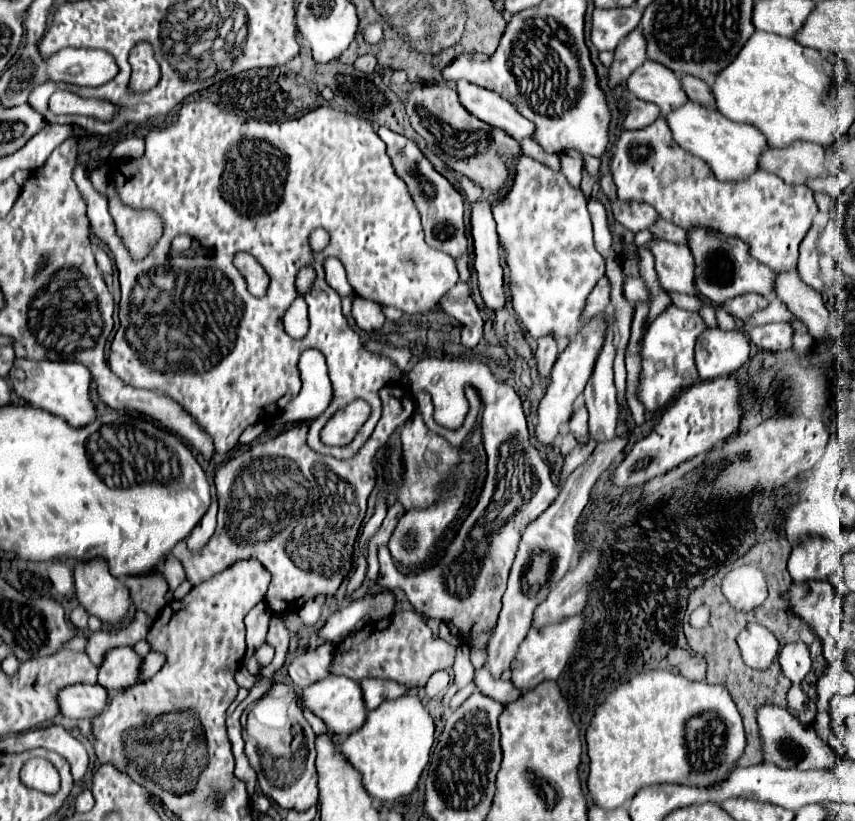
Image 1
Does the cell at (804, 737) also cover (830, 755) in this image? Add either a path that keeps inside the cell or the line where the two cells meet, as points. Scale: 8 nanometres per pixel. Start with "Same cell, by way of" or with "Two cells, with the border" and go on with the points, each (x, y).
Same cell, by way of (816, 750)

